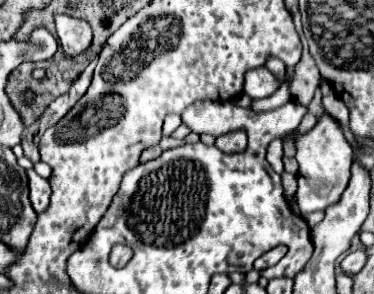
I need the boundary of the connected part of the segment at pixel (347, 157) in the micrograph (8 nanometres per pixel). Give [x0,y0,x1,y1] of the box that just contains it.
[296,112,354,214]

